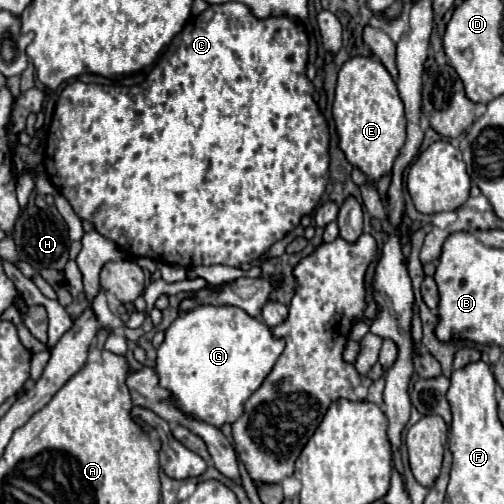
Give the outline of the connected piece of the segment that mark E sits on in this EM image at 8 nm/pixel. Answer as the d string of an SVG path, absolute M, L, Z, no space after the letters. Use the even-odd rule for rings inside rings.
M358 56L340 68L332 114L338 132L338 146L346 160L360 168L370 182L378 182L382 176L390 174L398 150L404 144L406 118L396 84L378 58Z

